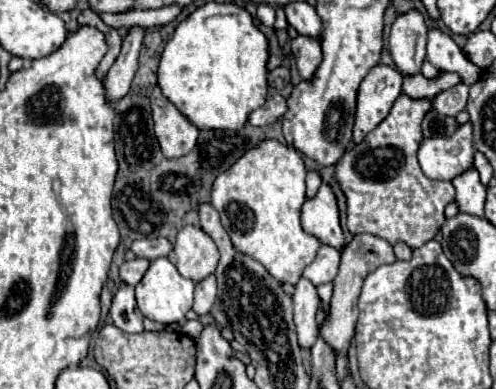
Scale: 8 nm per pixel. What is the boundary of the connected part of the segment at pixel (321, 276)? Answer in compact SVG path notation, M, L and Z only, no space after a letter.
M321 245L321 249L317 251L317 259L305 267L303 277L311 281L315 287L333 281L339 269L339 257L341 249L331 249L329 245Z

